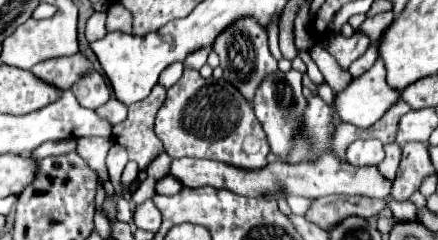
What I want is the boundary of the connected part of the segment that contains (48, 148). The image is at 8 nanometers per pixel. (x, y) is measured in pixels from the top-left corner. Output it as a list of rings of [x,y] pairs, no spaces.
[[[56,141],[56,143],[44,143],[42,147],[36,147],[28,157],[38,161],[42,157],[62,155],[62,153],[68,153],[68,151],[74,151],[74,141]]]

